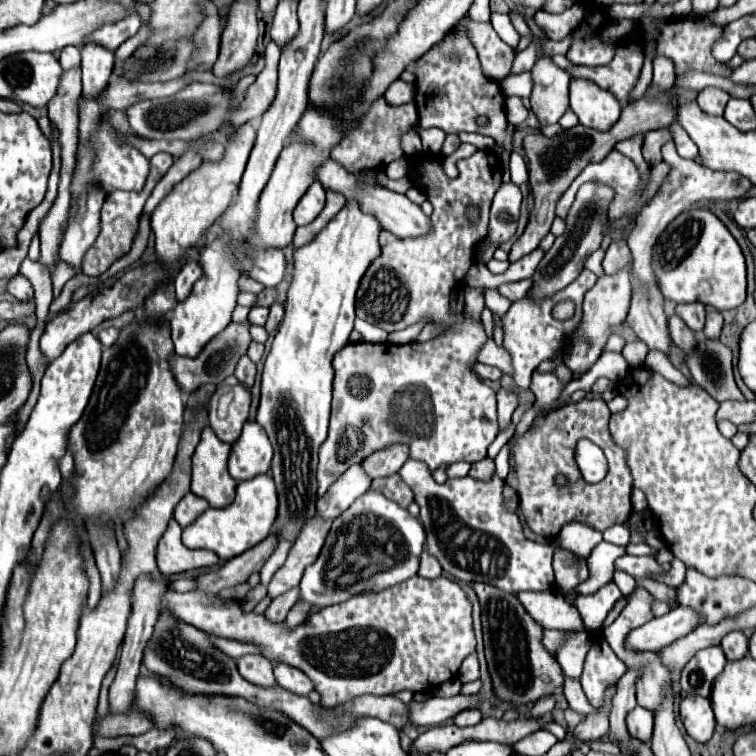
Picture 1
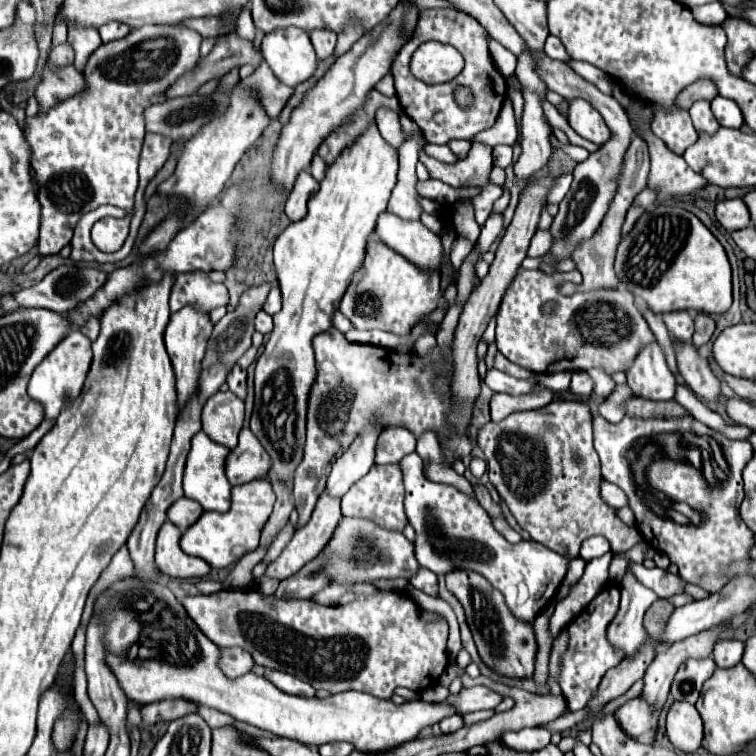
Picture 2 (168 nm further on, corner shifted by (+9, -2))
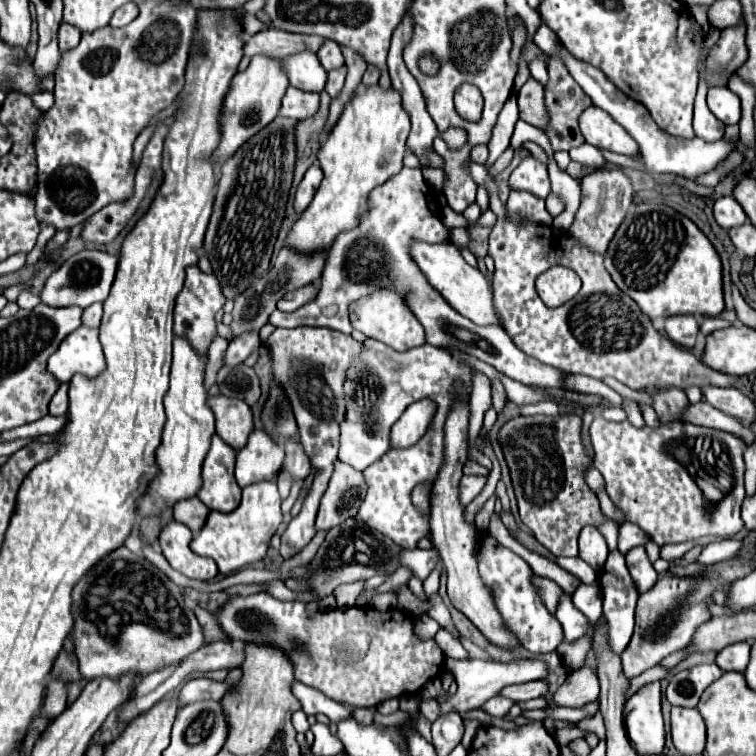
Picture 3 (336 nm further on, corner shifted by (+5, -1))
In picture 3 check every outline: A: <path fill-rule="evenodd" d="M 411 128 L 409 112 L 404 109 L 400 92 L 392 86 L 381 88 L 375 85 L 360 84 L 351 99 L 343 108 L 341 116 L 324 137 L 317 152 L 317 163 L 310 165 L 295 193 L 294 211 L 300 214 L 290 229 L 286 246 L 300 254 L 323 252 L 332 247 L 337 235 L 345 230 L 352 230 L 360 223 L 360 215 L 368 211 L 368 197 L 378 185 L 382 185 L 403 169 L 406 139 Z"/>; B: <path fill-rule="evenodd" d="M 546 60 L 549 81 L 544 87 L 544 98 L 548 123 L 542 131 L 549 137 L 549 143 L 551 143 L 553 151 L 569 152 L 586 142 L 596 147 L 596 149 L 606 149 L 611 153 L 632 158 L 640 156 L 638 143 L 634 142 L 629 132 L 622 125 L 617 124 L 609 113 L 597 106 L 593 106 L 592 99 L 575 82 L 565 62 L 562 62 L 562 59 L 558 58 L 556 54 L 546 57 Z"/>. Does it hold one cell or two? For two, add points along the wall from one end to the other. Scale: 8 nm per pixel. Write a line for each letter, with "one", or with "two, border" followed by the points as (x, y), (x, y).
A: two, border (317, 162), (323, 176), (312, 199), (301, 214)
B: two, border (592, 106), (589, 106), (578, 118), (580, 133), (586, 141)

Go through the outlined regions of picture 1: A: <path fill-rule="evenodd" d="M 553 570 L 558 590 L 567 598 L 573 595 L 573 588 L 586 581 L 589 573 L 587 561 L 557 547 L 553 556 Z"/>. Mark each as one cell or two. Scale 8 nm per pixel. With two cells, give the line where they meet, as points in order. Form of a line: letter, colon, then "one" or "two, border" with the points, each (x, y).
A: one

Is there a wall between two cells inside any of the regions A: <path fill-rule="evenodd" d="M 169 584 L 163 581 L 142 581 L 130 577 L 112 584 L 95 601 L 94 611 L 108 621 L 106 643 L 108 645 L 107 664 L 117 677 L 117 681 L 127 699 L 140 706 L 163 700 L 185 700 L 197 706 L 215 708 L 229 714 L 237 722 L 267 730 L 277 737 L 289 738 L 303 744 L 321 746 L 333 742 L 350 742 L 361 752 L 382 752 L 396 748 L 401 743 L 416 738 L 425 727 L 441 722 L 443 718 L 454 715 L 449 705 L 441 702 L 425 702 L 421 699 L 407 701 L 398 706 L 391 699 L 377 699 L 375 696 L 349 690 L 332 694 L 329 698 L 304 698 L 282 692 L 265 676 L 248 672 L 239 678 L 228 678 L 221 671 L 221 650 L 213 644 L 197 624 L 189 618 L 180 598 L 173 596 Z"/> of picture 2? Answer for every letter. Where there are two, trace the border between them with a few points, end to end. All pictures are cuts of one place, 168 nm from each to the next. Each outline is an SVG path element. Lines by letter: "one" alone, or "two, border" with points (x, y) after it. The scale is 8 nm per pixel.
A: one

